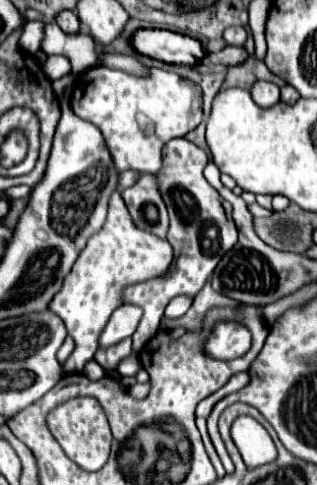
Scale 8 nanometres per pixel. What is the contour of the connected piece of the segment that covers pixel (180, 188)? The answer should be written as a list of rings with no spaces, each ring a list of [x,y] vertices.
[[[179,137],[163,147],[163,159],[165,167],[153,177],[157,179],[157,187],[161,191],[161,197],[167,205],[171,219],[167,241],[173,245],[175,253],[179,255],[169,267],[167,277],[157,277],[145,283],[137,283],[125,291],[123,301],[135,303],[143,309],[143,319],[133,335],[135,351],[141,351],[147,345],[147,341],[157,333],[167,303],[177,295],[195,297],[197,291],[201,291],[205,281],[211,277],[221,255],[237,243],[237,227],[233,219],[227,217],[221,195],[203,177],[203,169],[209,161],[207,153],[197,145],[193,145],[191,141]]]

